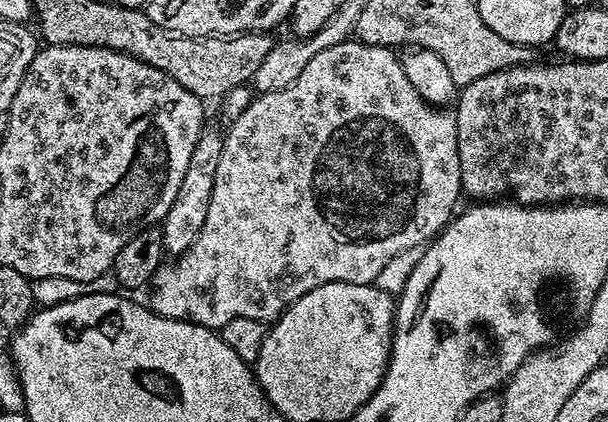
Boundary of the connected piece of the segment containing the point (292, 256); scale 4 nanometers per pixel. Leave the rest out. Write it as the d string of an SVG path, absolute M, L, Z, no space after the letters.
M349 39L338 43L334 47L326 47L326 51L318 51L318 55L314 55L314 59L310 59L310 63L306 63L306 68L302 70L302 75L298 75L298 79L294 79L294 83L290 83L290 87L282 87L282 91L270 91L253 96L253 101L237 115L232 121L232 126L226 129L224 133L224 146L222 147L222 159L218 159L218 175L214 175L214 191L210 191L210 211L206 211L206 223L202 223L202 231L198 235L194 244L184 253L179 254L175 259L165 260L157 269L156 274L152 276L150 282L150 290L152 294L146 298L147 304L158 315L162 315L166 319L174 319L175 321L189 321L195 325L201 325L207 329L215 329L219 331L226 323L230 323L230 319L238 319L245 317L246 319L258 319L265 323L271 323L277 317L281 317L286 310L298 299L302 299L302 295L306 295L306 291L314 291L314 287L322 287L326 283L358 283L359 285L371 285L375 282L378 271L382 271L382 267L386 267L386 263L390 263L390 259L394 259L394 255L398 255L407 249L414 249L423 246L425 243L431 242L433 238L439 234L440 230L452 220L454 212L457 210L456 200L462 197L460 188L460 160L458 159L458 131L456 130L455 112L449 111L444 107L430 105L424 101L418 91L414 89L401 65L401 58L393 52L391 48L383 45L367 45L359 39Z

